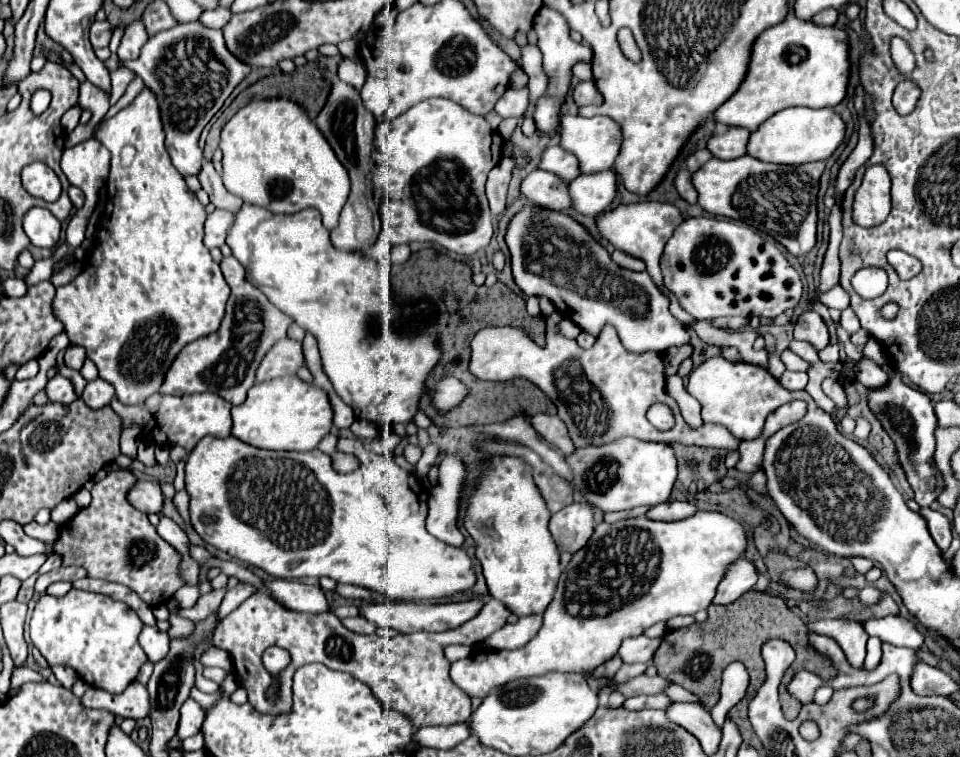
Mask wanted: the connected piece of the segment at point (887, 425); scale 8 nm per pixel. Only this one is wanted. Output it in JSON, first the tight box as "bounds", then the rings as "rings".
{"bounds":[868,362,938,506],"rings":[[[886,362],[882,370],[886,370],[888,374],[888,382],[880,388],[868,390],[868,406],[882,424],[882,428],[888,432],[892,442],[896,444],[900,466],[906,472],[906,478],[914,490],[914,500],[920,506],[930,506],[936,498],[936,488],[938,488],[938,468],[932,464],[932,452],[936,446],[934,440],[936,416],[932,402],[924,392],[906,386],[902,382],[902,374],[890,362]]]}

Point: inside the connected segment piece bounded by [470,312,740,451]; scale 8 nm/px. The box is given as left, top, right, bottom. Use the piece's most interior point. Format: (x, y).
(603, 393)

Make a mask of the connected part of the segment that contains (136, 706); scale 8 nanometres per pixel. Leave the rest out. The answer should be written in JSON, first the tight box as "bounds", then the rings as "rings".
{"bounds":[82,680,148,718],"rings":[[[134,680],[122,694],[110,694],[100,688],[88,688],[82,696],[86,708],[102,708],[122,718],[148,716],[148,692],[146,686]]]}

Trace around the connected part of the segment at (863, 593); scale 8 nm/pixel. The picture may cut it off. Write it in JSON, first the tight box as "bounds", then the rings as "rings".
{"bounds":[860,586,882,604],"rings":[[[866,586],[866,588],[860,590],[860,600],[864,604],[876,604],[880,600],[880,596],[882,596],[882,592],[878,588],[874,588],[874,586]]]}

